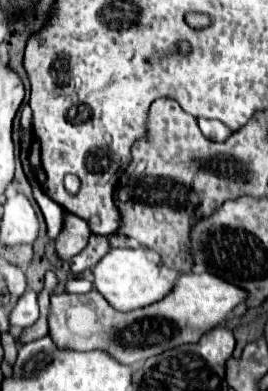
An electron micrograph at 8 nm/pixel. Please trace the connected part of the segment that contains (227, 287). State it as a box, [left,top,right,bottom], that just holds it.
[49,274,247,364]

